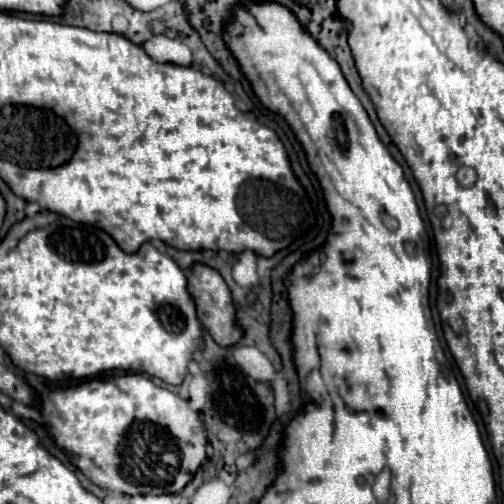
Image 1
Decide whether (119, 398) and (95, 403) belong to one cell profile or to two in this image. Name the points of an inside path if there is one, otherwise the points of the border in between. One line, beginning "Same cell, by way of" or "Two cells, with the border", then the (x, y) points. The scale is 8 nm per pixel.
Same cell, by way of (107, 401)

